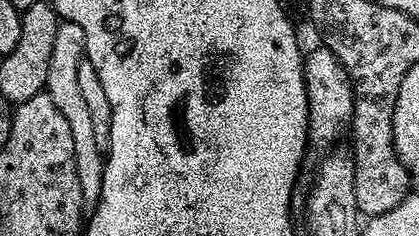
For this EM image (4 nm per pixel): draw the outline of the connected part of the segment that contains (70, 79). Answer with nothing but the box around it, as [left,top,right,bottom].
[46,20,105,203]

